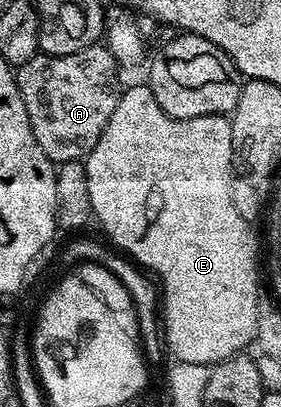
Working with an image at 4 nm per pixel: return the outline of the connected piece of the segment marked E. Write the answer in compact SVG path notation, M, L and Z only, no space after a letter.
M148 85L141 87L126 86L119 97L119 105L115 105L115 113L111 113L111 121L103 129L95 149L85 156L85 172L87 173L87 193L91 193L91 209L95 223L105 230L105 235L114 243L118 252L124 253L130 260L136 261L142 268L154 271L161 278L163 289L163 339L173 350L174 360L182 359L188 363L203 363L216 365L240 356L249 342L254 342L257 335L258 298L257 291L257 235L254 228L243 217L239 217L235 209L235 201L231 201L231 185L235 178L235 156L233 153L233 138L231 137L231 122L224 115L208 115L194 119L173 119L155 101Z

